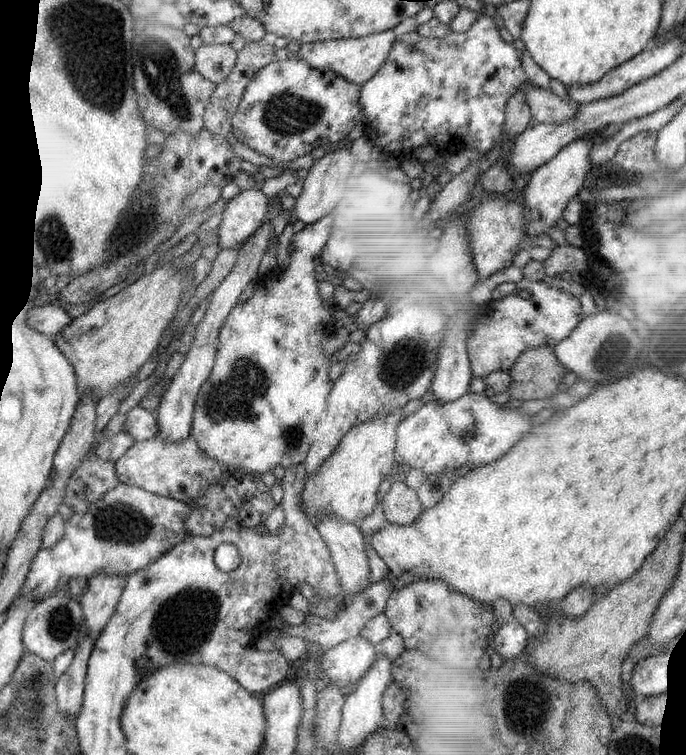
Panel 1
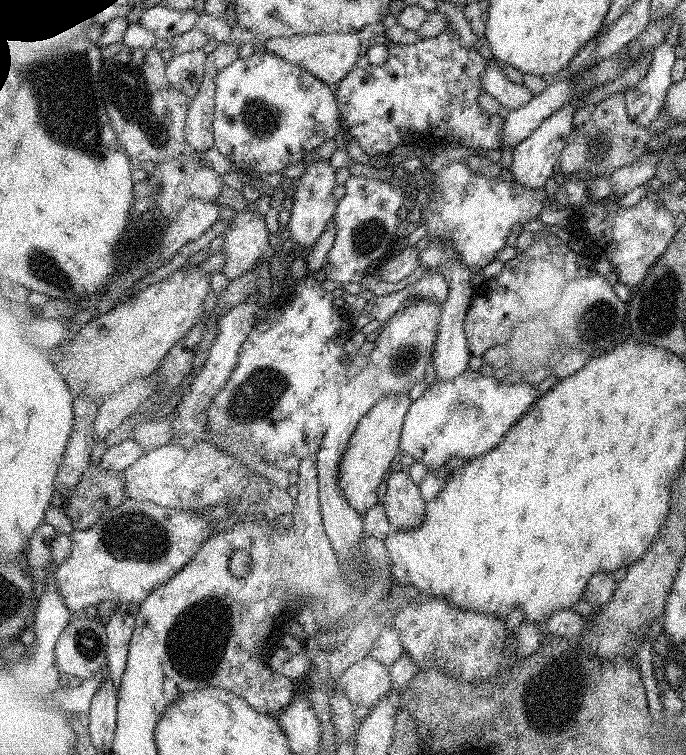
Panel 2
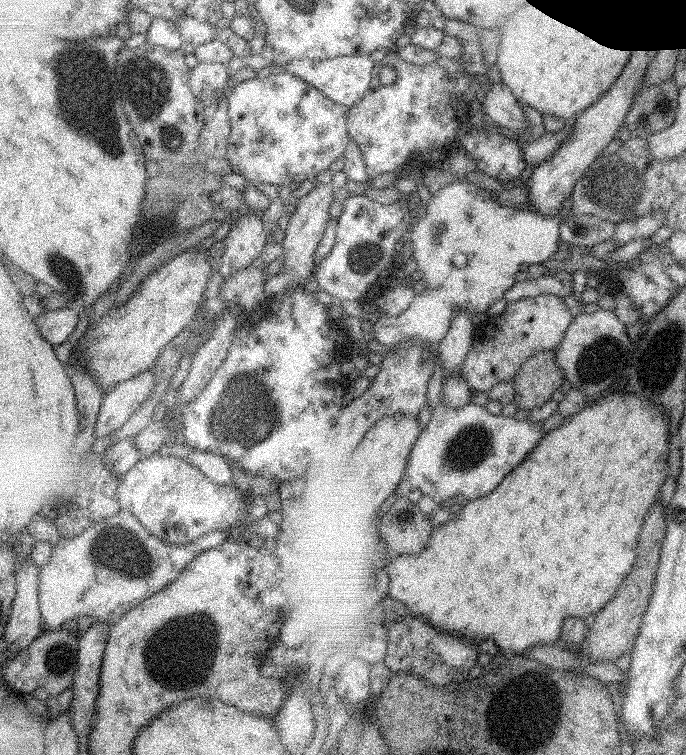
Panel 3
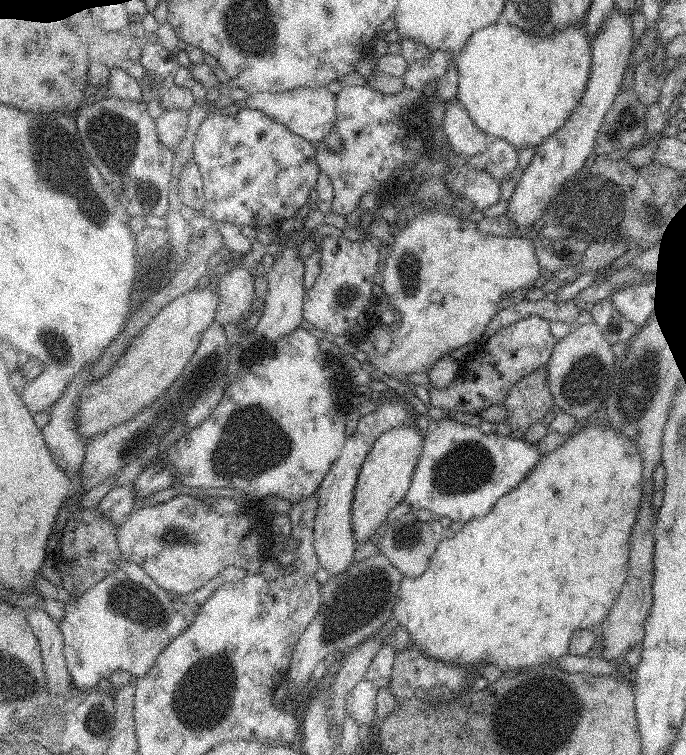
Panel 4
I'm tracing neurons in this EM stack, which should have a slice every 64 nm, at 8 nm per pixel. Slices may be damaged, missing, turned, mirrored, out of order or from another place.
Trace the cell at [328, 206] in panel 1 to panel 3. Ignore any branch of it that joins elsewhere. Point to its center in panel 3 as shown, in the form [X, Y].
[309, 218]

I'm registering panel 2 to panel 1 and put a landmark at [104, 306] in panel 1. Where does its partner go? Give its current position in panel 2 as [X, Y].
[96, 321]

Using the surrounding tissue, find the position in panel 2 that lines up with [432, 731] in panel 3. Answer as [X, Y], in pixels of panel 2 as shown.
[464, 728]

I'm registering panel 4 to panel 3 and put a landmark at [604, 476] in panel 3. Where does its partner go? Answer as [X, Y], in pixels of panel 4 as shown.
[592, 500]

